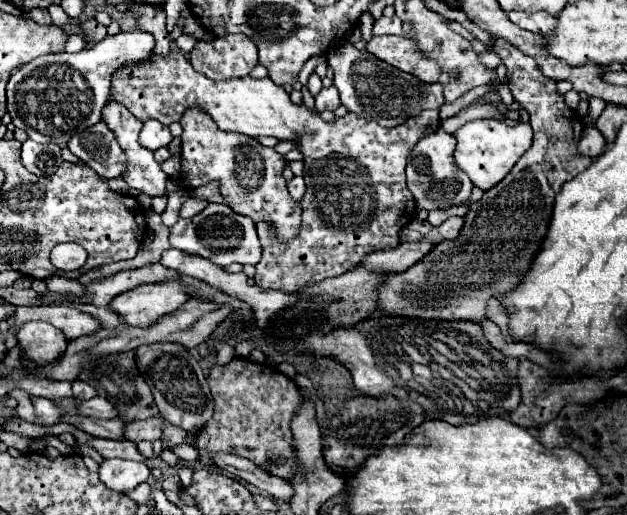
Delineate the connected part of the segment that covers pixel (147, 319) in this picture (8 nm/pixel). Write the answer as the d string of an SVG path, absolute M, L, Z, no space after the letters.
M180 278L140 284L110 302L110 310L120 314L128 324L138 328L152 326L158 318L176 312L190 298L188 286Z

